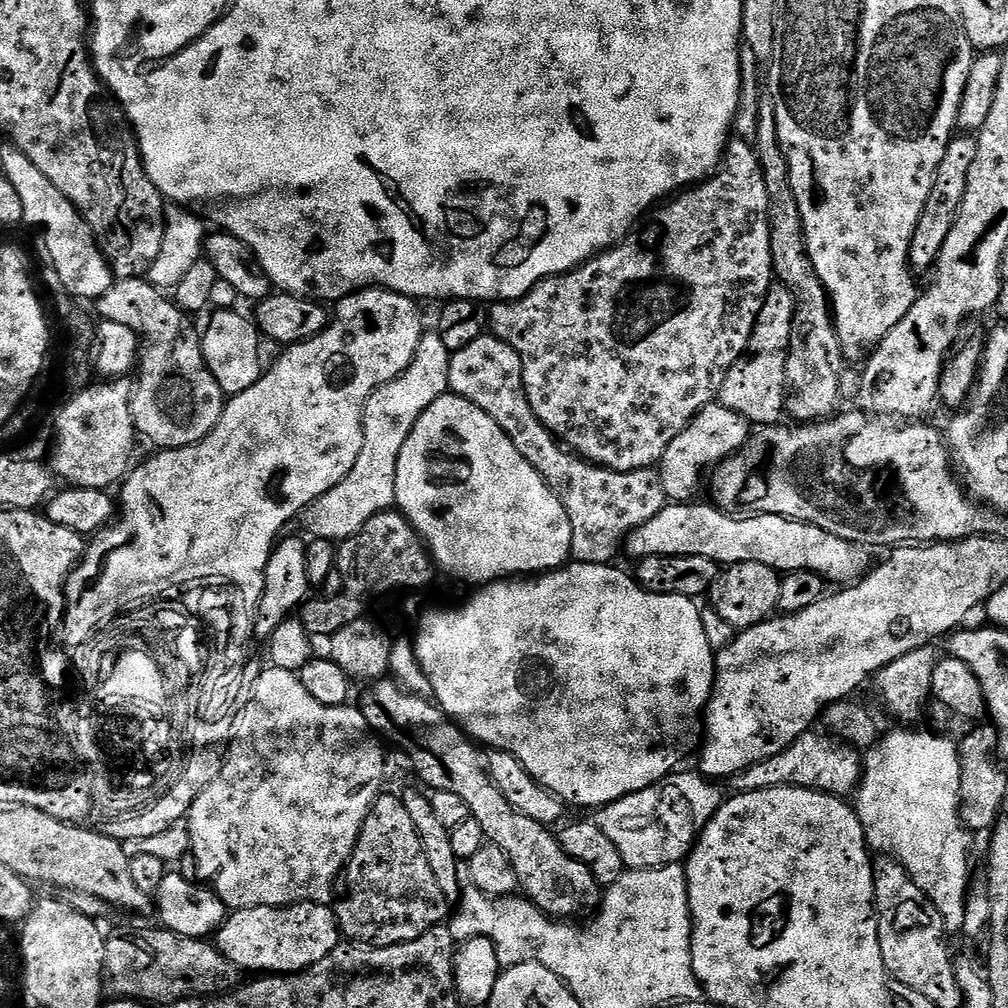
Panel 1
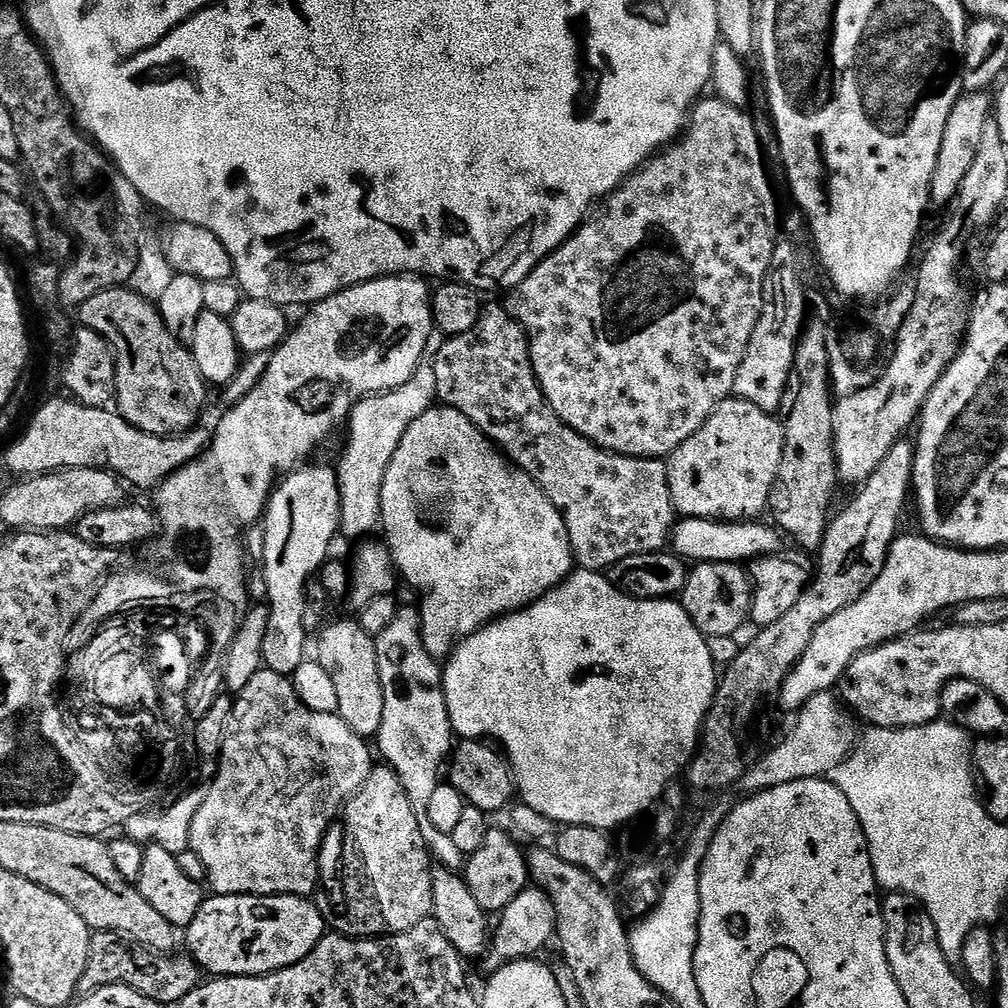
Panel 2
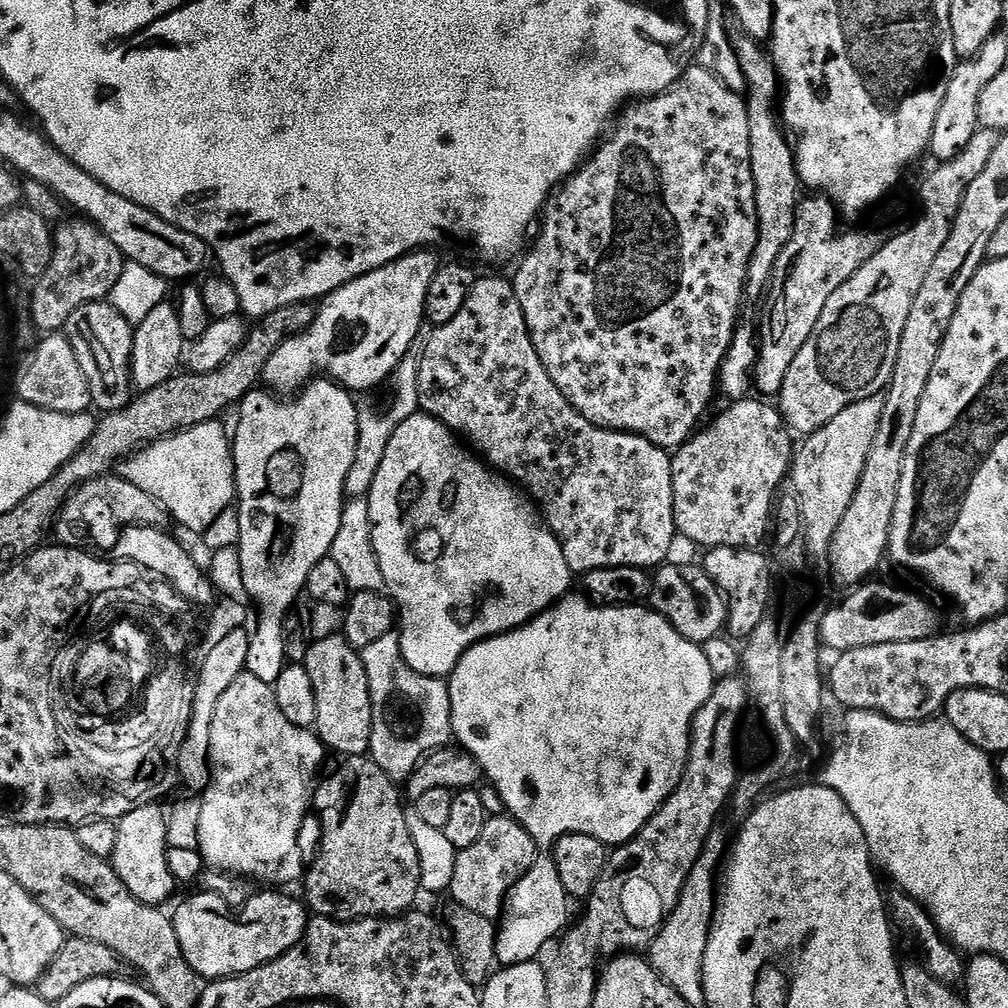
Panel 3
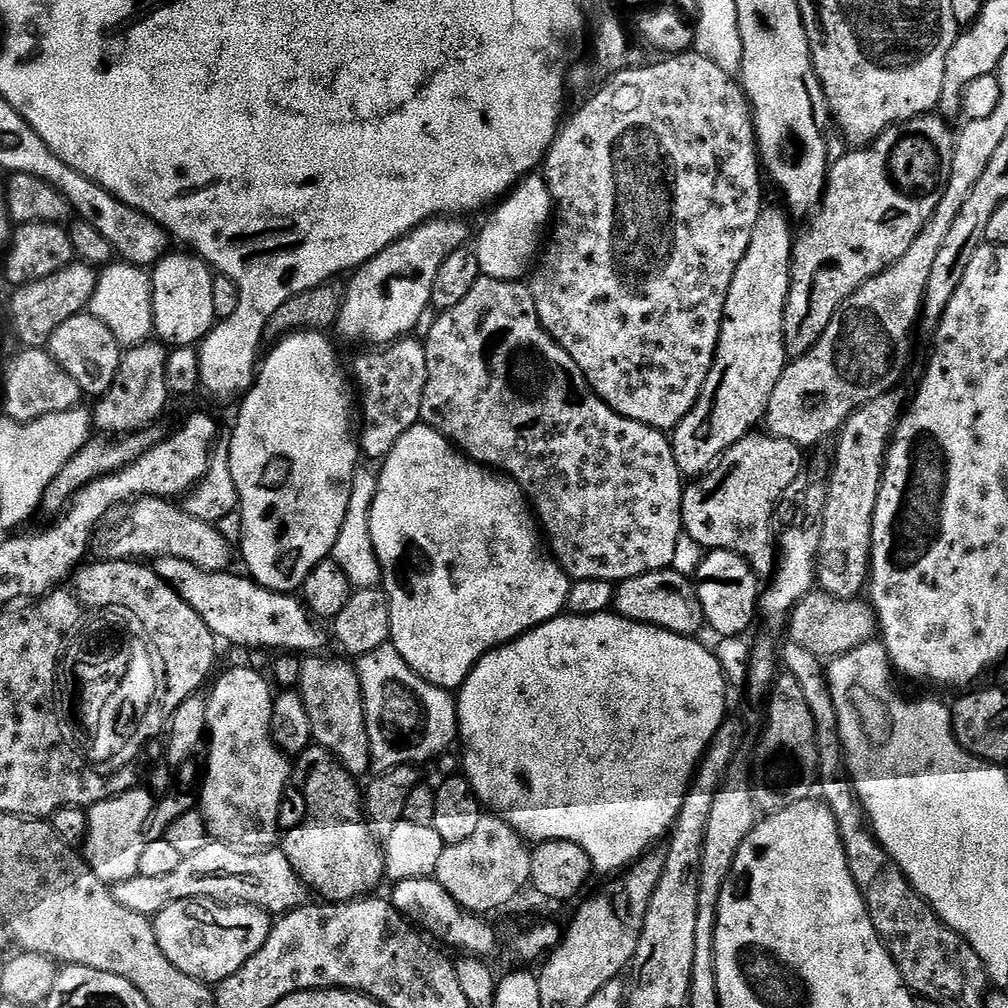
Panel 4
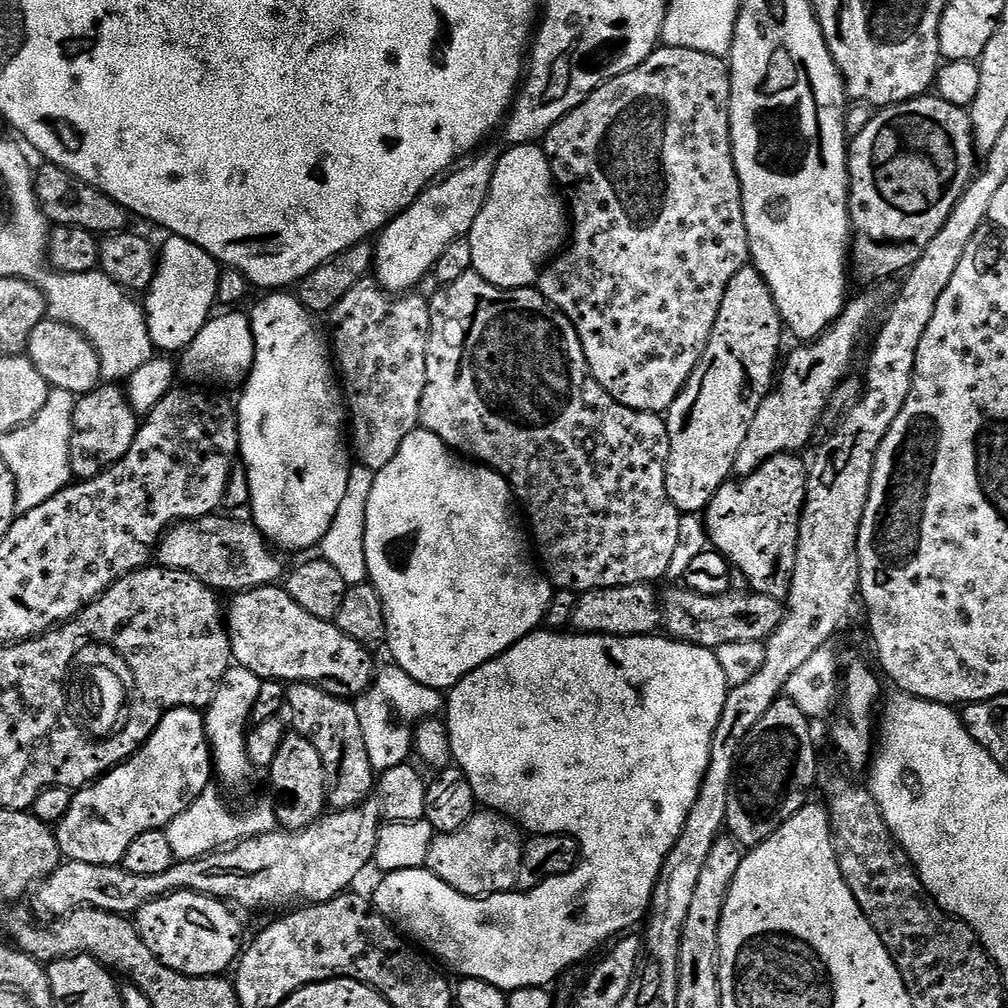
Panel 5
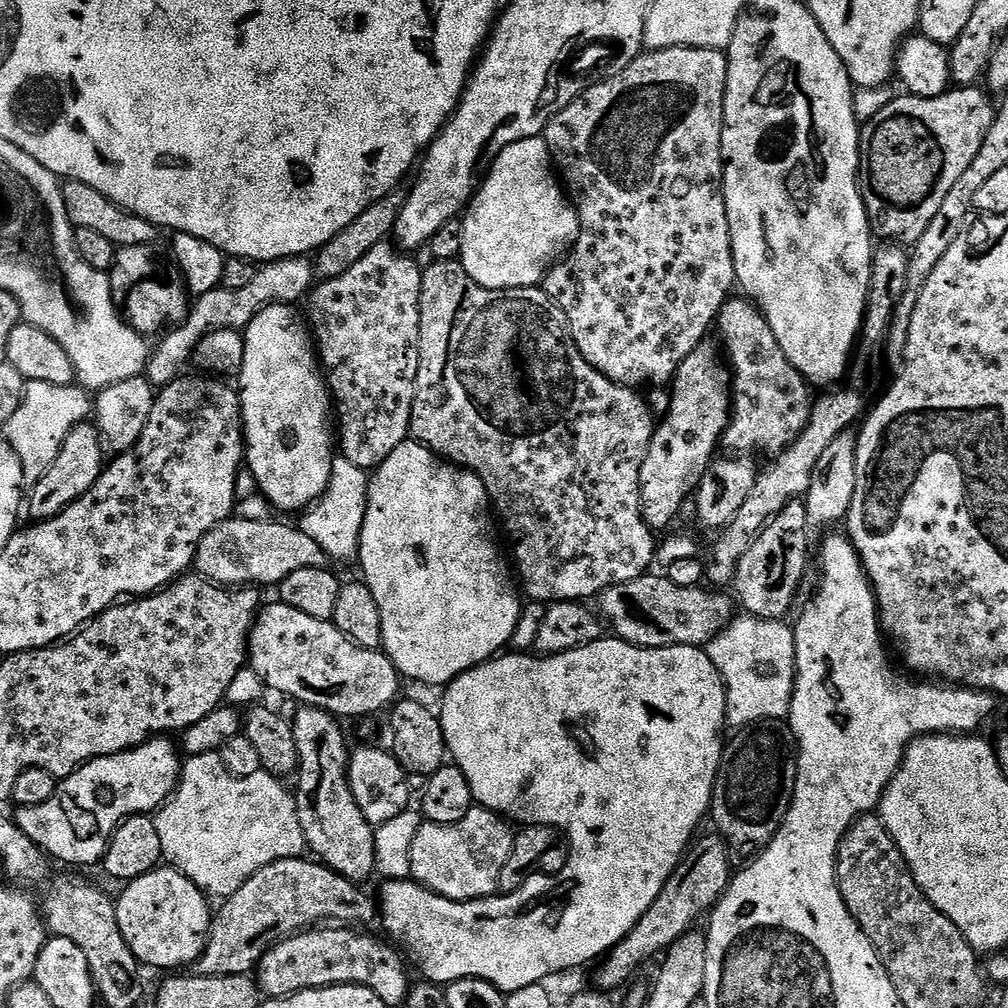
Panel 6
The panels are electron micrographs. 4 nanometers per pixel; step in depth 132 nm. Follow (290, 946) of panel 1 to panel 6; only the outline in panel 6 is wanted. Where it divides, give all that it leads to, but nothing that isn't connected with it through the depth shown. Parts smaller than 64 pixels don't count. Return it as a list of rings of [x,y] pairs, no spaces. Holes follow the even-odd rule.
[[[171,866],[155,868],[150,874],[142,874],[142,878],[127,881],[123,888],[124,893],[114,900],[116,921],[136,961],[152,968],[172,968],[168,970],[195,965],[212,927],[214,912],[208,909],[209,897]]]

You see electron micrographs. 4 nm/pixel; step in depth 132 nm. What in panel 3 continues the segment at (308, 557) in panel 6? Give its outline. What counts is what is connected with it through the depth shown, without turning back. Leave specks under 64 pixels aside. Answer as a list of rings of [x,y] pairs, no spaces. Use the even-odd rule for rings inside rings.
[[[109,474],[94,478],[80,488],[73,488],[72,495],[56,517],[54,536],[68,548],[87,549],[89,536],[98,547],[115,549],[118,537],[125,528],[132,528],[136,524],[158,528],[165,523],[163,520],[166,520],[164,507],[150,498],[150,494],[138,490],[138,486],[125,480],[123,475]]]

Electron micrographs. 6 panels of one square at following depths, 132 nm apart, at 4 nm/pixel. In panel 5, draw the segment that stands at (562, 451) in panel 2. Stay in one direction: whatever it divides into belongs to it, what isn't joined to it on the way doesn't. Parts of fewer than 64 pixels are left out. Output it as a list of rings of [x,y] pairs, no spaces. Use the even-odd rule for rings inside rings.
[[[474,270],[462,274],[462,278],[458,278],[458,282],[450,282],[435,289],[437,292],[430,296],[428,313],[430,314],[430,334],[428,335],[428,353],[426,354],[426,390],[422,394],[422,406],[420,407],[420,423],[419,427],[425,428],[430,434],[434,434],[438,438],[442,438],[442,442],[447,448],[451,448],[453,452],[465,457],[471,458],[473,461],[479,462],[483,467],[493,468],[498,474],[502,474],[502,478],[506,478],[508,485],[512,487],[515,499],[524,503],[524,508],[528,511],[528,520],[532,523],[532,532],[530,528],[530,536],[534,541],[534,548],[540,551],[539,563],[542,565],[543,575],[547,576],[549,581],[557,589],[565,592],[582,593],[590,590],[598,590],[599,588],[621,588],[622,586],[634,586],[635,584],[651,585],[652,580],[660,580],[668,572],[668,567],[672,564],[672,559],[676,556],[676,547],[680,544],[680,520],[682,514],[672,505],[668,495],[666,494],[666,486],[664,482],[664,462],[668,458],[668,425],[663,415],[654,412],[639,412],[638,410],[630,410],[630,406],[622,406],[614,398],[610,398],[610,394],[606,394],[606,390],[592,376],[592,371],[588,369],[588,363],[584,357],[582,350],[582,342],[578,338],[578,334],[574,330],[574,326],[567,320],[564,313],[559,308],[552,307],[548,299],[544,297],[535,287],[531,288],[499,288],[490,282],[483,280]]]

